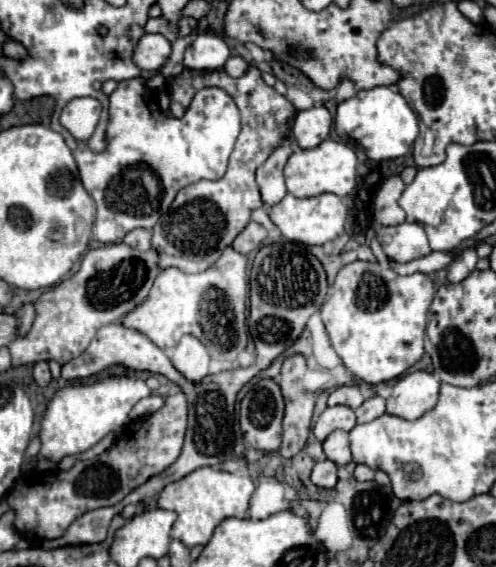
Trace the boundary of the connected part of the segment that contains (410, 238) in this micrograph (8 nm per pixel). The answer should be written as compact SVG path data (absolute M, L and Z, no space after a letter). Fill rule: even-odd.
M404 222L398 226L382 226L378 228L378 240L386 256L396 262L412 262L432 252L420 224Z

